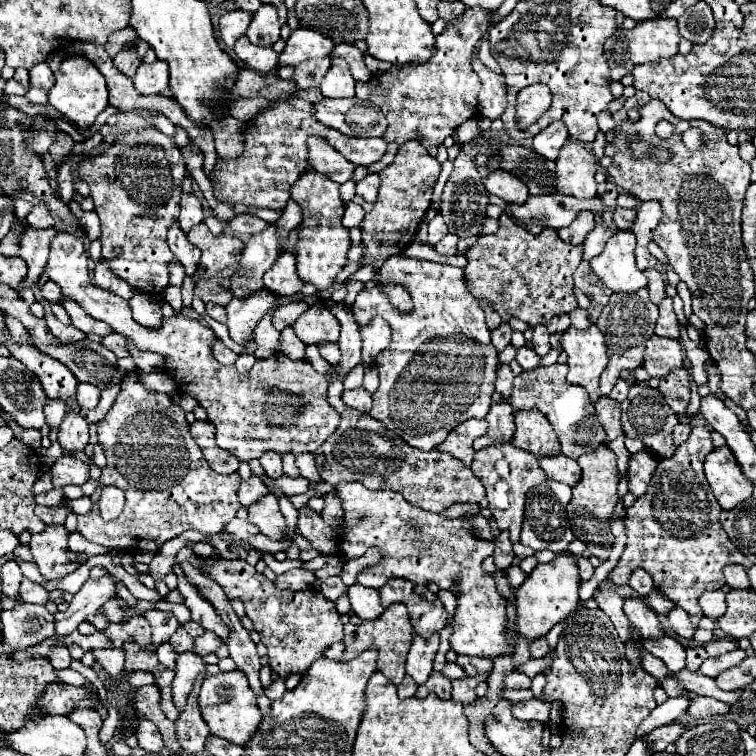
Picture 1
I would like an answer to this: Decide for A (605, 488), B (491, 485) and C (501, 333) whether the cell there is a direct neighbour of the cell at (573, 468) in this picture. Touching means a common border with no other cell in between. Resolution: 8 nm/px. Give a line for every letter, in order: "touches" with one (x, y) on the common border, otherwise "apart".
A: touches (580, 474)
B: touches (541, 467)
C: apart

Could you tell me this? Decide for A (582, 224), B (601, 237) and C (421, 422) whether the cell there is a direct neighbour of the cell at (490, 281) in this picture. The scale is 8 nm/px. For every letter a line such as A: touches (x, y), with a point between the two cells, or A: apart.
A: touches (566, 241)
B: touches (583, 251)
C: touches (466, 286)

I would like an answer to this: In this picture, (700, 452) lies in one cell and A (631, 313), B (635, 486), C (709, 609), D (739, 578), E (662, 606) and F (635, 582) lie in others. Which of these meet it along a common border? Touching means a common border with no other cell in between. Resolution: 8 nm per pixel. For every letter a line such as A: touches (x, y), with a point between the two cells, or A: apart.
A: apart
B: touches (649, 481)
C: touches (699, 597)
D: touches (728, 564)
E: touches (665, 596)
F: touches (646, 571)

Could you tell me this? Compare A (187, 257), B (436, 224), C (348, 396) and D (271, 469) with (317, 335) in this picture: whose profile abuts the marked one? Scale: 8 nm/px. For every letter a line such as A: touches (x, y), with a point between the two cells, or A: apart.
A: apart
B: apart
C: apart
D: apart

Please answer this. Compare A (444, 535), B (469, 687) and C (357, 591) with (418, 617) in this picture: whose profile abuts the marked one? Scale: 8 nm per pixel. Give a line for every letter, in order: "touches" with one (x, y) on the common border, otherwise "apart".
A: touches (402, 577)
B: apart
C: touches (380, 599)

